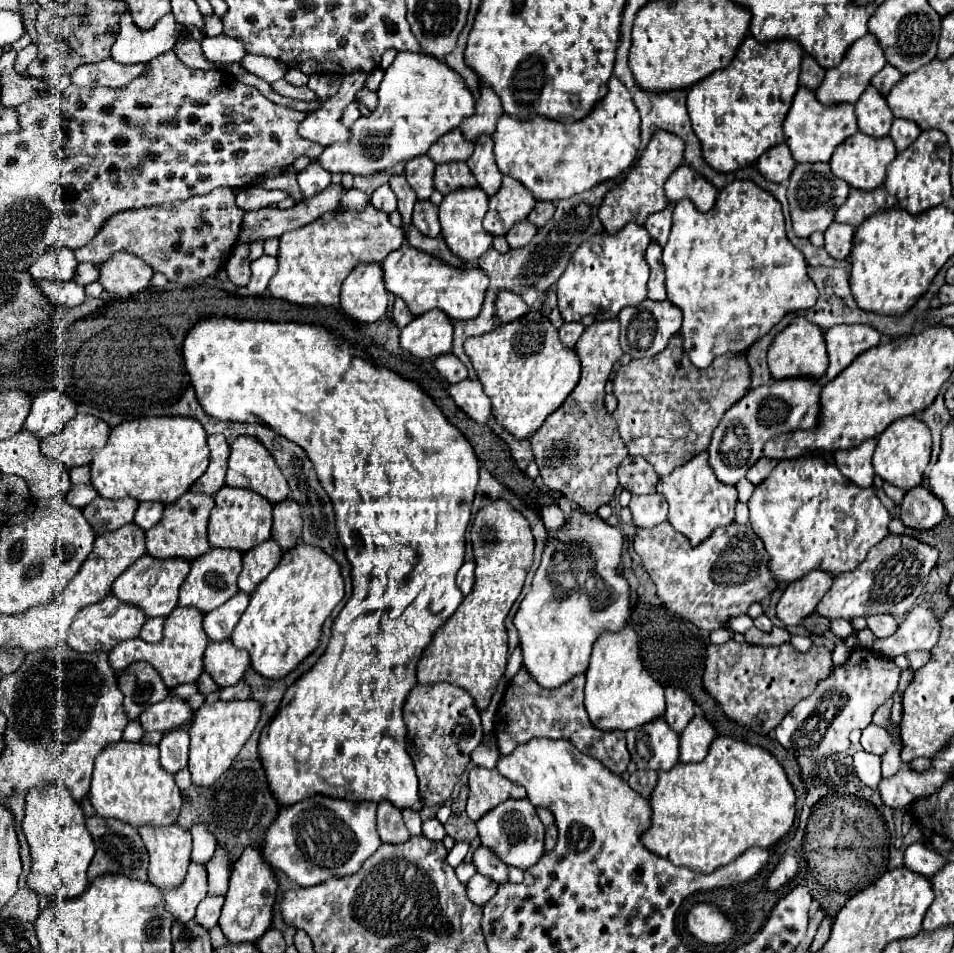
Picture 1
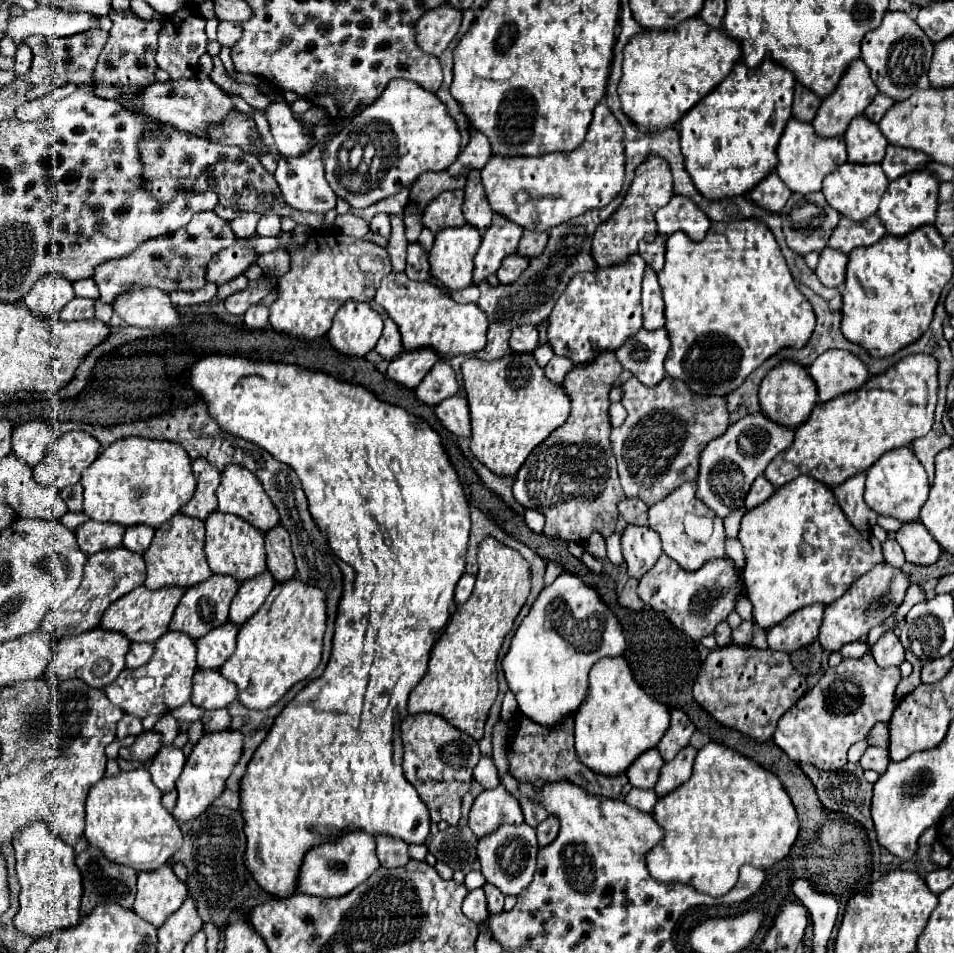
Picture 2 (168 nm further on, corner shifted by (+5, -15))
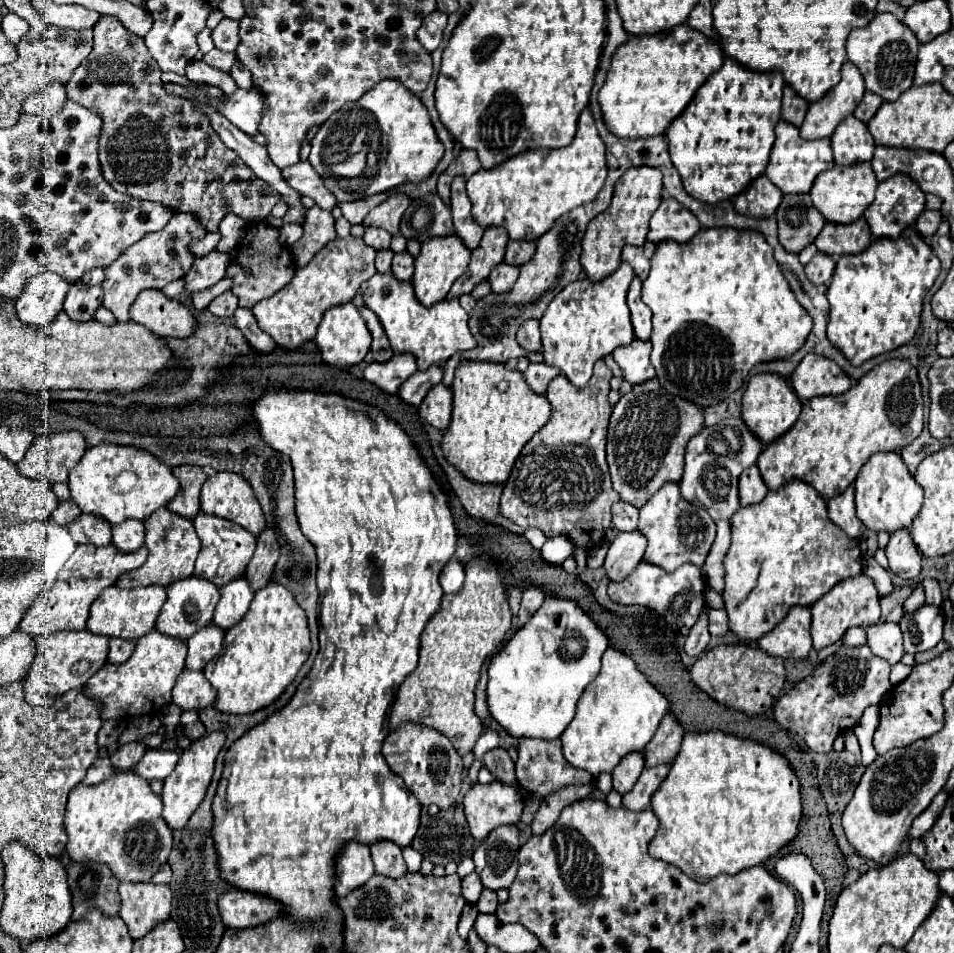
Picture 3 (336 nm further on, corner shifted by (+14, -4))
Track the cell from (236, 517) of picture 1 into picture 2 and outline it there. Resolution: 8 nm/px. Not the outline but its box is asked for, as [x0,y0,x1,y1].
[205,512,267,582]

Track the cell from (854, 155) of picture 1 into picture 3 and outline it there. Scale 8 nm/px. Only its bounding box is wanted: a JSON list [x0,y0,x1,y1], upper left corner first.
[810,163,878,223]

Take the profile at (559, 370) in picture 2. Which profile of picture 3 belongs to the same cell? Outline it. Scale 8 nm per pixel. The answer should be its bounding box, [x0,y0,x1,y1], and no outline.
[524,363,558,393]

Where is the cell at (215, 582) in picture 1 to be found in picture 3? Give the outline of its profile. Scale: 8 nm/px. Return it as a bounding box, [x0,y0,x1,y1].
[156,575,220,641]

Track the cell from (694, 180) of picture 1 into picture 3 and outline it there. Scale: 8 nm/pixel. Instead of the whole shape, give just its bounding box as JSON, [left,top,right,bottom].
[648,197,700,243]

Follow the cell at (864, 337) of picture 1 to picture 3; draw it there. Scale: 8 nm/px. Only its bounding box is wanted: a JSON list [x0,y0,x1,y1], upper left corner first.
[790,353,852,401]

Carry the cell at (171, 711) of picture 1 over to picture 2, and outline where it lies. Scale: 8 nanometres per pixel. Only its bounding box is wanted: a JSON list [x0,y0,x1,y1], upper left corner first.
[121,730,161,762]

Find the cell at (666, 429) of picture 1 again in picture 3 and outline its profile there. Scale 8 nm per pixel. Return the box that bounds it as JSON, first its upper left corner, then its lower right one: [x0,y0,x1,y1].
[606,377,702,509]

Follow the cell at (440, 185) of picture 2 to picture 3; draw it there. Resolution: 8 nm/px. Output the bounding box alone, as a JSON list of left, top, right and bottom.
[362,193,410,235]

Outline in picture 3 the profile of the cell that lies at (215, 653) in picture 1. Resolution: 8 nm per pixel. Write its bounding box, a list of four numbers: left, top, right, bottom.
[172,669,214,709]

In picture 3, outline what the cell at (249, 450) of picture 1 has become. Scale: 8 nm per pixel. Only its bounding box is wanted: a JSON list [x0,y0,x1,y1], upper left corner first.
[200,471,266,535]

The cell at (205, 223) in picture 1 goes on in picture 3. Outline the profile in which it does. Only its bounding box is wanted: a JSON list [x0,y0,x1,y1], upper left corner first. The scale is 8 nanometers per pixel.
[102,213,208,321]

